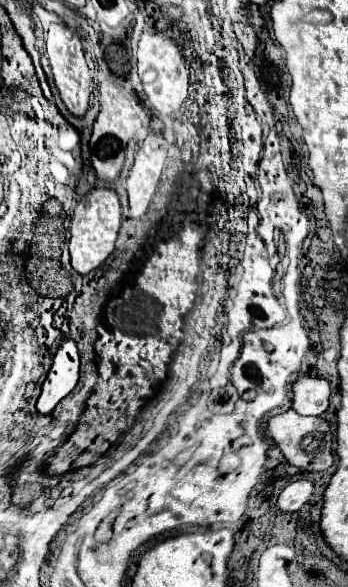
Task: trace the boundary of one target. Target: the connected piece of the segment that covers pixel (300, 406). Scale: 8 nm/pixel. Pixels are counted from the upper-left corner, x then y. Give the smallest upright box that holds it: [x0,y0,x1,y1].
[293,376,329,416]

